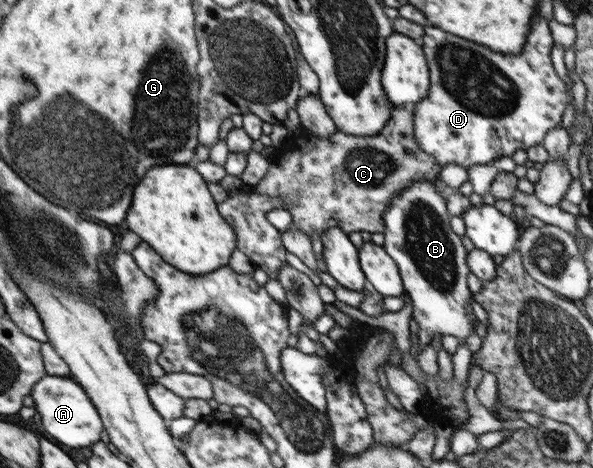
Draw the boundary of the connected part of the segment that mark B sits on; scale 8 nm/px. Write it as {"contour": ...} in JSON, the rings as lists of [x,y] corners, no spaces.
{"contour":[[[416,180],[406,186],[398,197],[392,199],[391,205],[384,213],[385,231],[382,233],[384,235],[382,248],[396,263],[405,293],[412,299],[411,319],[418,323],[420,331],[417,334],[419,339],[417,345],[420,347],[430,345],[436,335],[452,335],[464,342],[465,338],[475,333],[474,323],[477,319],[471,308],[474,294],[467,284],[471,273],[466,263],[469,251],[462,245],[462,239],[452,231],[450,218],[450,213],[446,209],[446,199],[440,197],[435,182],[428,180]]]}

